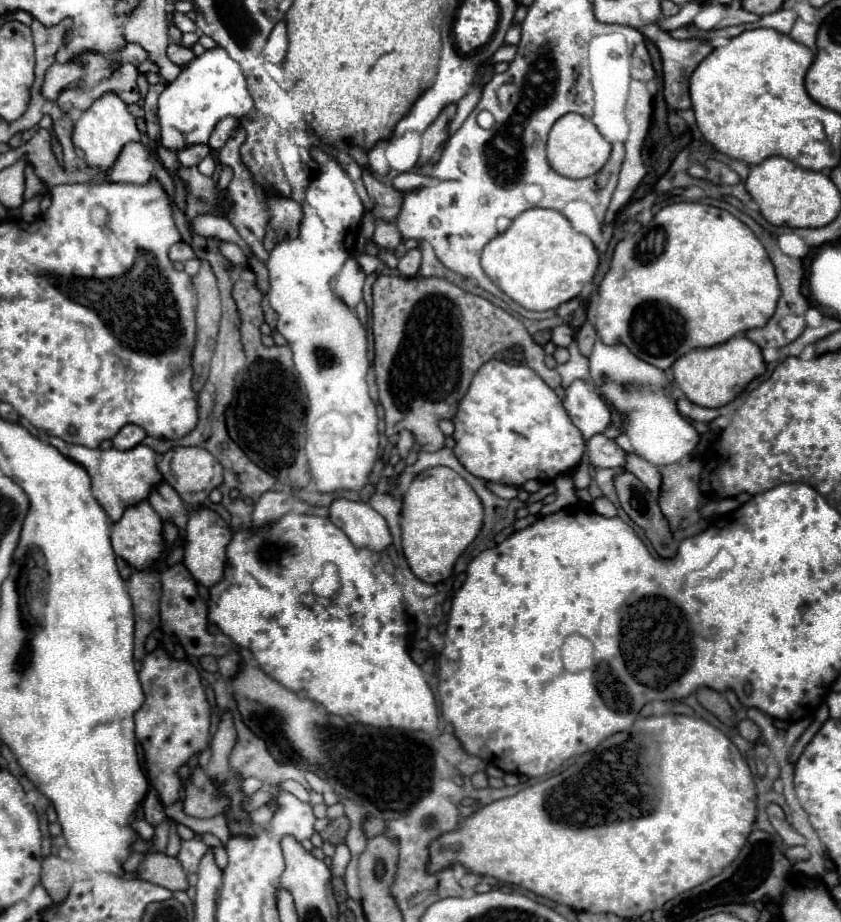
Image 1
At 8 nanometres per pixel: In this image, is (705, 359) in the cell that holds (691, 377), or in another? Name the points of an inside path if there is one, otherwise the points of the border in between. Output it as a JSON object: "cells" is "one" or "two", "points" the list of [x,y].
{"cells":"one","points":[[699,369]]}

